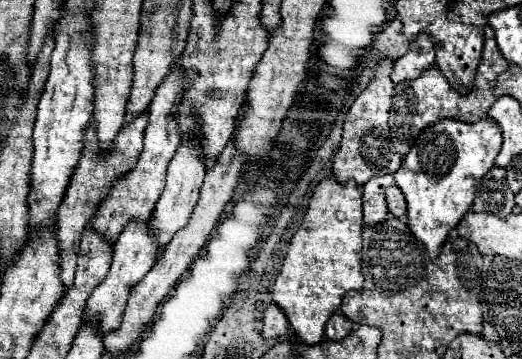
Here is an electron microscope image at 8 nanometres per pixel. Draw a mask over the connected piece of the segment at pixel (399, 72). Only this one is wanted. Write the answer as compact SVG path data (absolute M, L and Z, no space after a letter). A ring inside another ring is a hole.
M419 33L409 43L409 51L395 61L393 71L391 71L391 79L393 79L393 83L411 81L413 77L419 77L419 73L423 69L431 67L433 63L435 63L435 53L429 43L429 37L427 37L427 33Z

